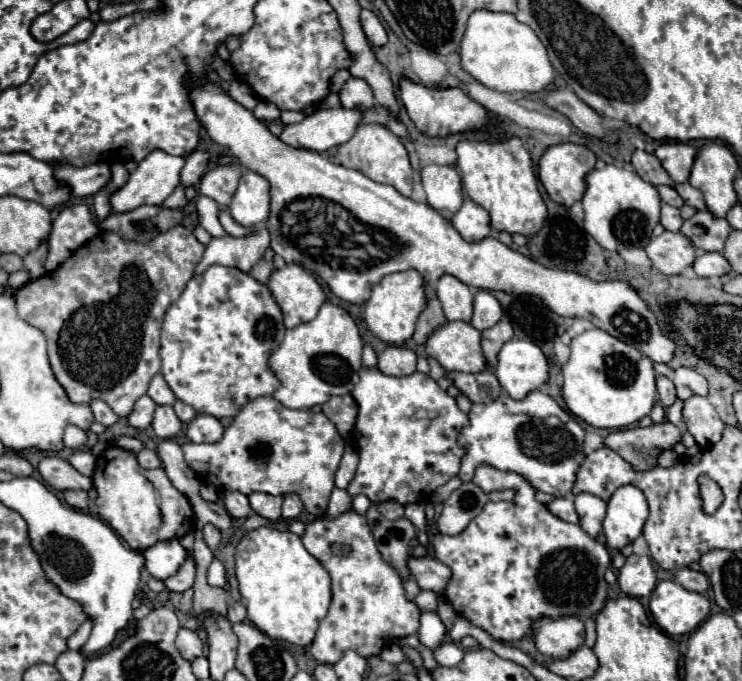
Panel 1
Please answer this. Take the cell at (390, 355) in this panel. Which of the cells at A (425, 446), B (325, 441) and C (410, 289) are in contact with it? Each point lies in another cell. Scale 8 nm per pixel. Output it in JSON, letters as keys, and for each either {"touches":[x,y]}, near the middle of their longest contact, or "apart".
{"A":{"touches":[393,375]},"B":"apart","C":{"touches":[396,345]}}

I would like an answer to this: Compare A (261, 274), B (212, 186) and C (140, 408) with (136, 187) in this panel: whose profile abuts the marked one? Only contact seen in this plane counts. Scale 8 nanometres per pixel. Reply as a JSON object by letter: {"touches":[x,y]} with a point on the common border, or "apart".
{"A":"apart","B":"apart","C":"apart"}

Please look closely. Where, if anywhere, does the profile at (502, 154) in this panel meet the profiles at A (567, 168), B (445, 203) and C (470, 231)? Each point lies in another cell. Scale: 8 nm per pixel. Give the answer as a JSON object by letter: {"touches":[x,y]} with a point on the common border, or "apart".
{"A":{"touches":[537,178]},"B":{"touches":[461,181]},"C":{"touches":[485,210]}}

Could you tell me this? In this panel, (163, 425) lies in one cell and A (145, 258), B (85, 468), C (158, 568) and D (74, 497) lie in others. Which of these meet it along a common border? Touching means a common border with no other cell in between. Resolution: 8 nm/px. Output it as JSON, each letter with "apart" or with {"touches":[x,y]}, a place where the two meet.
{"A":"apart","B":"apart","C":"apart","D":"apart"}

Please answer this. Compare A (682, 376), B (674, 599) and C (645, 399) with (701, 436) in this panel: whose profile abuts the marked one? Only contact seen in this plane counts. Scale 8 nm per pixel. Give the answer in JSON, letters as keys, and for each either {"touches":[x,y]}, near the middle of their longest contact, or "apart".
{"A":{"touches":[694,394]},"B":"apart","C":"apart"}

